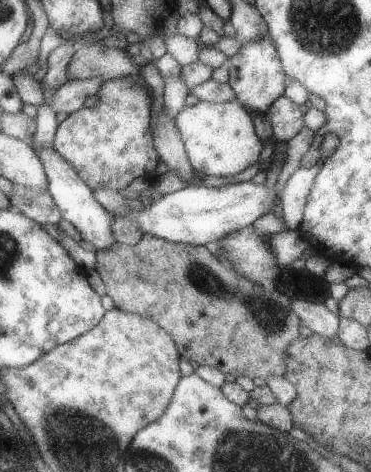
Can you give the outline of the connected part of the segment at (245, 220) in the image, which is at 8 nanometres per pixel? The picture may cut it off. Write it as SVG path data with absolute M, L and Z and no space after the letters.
M234 180L234 183L217 187L189 185L164 195L159 201L150 202L141 212L131 209L127 214L145 234L182 244L207 246L209 242L219 242L241 228L252 226L258 217L267 212L276 212L278 205L279 193L275 191L274 185Z

